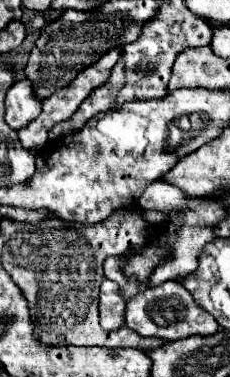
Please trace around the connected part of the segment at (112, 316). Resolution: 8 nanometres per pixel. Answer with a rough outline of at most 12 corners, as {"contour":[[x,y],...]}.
{"contour":[[105,279],[99,293],[101,327],[119,329],[125,301],[115,281]]}

